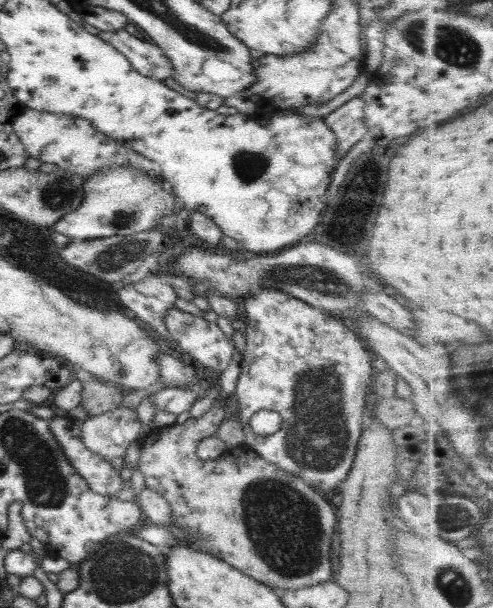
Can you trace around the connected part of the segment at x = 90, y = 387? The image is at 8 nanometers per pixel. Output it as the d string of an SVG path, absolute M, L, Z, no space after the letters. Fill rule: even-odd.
M90 379L82 381L82 396L80 405L88 416L98 416L121 406L123 400L120 388L109 386L104 381Z

